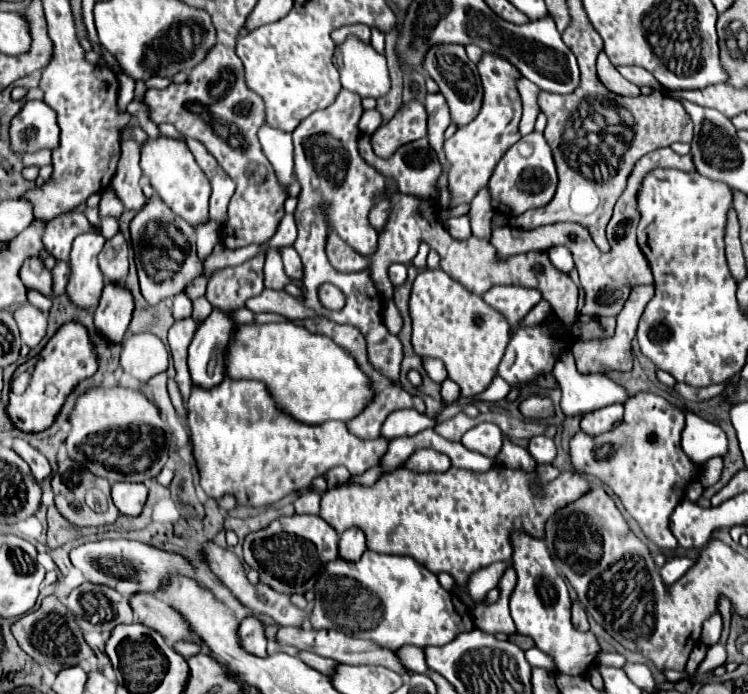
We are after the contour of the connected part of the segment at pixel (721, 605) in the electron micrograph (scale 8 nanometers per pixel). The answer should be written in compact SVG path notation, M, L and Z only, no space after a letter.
M722 596L718 601L718 611L721 613L724 621L723 633L719 642L723 645L726 645L730 633L730 623L731 623L731 604L730 601Z

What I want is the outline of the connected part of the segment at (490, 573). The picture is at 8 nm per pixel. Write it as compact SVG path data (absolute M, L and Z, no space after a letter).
M511 559L509 561L503 561L503 563L493 563L493 565L477 571L477 573L473 573L471 579L469 579L469 585L467 585L467 591L473 597L473 601L479 603L487 595L487 591L491 591L493 587L497 587L501 575L509 567L513 567L513 561Z

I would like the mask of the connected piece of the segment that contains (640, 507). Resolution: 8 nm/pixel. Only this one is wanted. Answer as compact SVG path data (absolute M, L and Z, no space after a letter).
M639 391L635 397L629 397L625 403L625 419L619 427L615 427L609 433L589 437L585 433L577 433L577 471L587 473L593 477L599 477L605 485L609 485L619 499L623 501L627 513L637 519L643 533L657 543L661 549L675 549L677 539L673 537L669 529L669 517L677 503L685 497L687 483L697 475L697 467L691 463L691 459L681 449L681 431L685 427L685 413L677 407L673 407L663 397Z

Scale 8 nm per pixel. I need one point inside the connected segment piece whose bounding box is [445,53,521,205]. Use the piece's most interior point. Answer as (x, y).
(475, 149)

